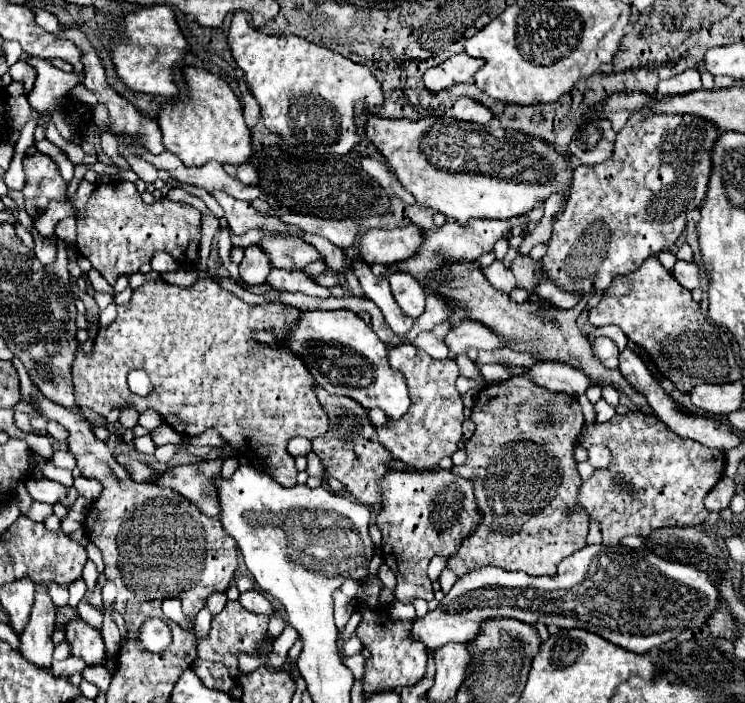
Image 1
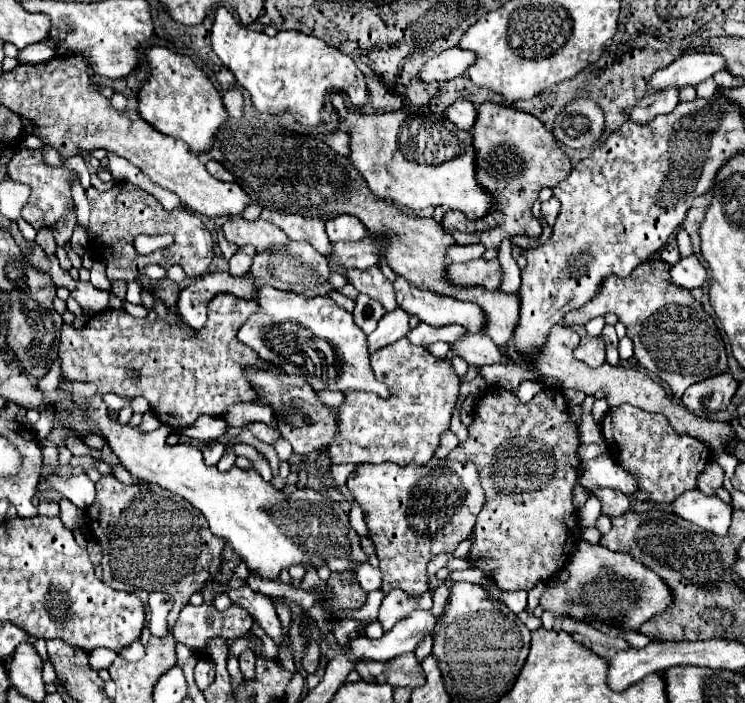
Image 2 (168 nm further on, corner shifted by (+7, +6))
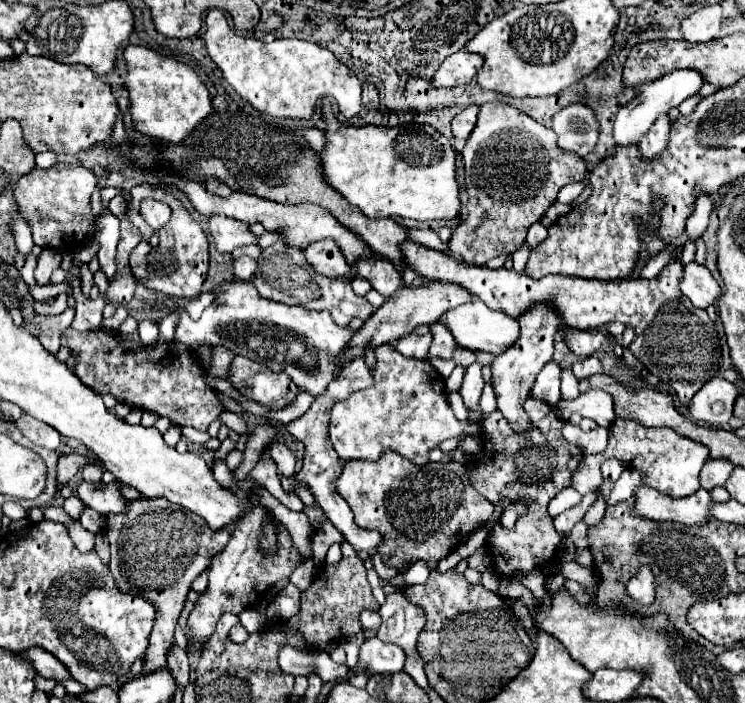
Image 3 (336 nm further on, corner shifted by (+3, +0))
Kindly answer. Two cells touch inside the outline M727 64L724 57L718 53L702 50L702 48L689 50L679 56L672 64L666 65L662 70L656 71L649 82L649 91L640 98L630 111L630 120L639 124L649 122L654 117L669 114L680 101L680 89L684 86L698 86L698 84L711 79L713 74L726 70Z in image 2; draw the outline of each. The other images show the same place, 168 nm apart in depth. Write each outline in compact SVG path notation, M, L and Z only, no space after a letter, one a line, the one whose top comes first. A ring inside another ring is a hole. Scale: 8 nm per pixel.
M702 48L689 50L651 76L649 91L664 90L670 86L677 86L679 89L684 86L696 87L726 68L726 60L718 53Z
M677 86L648 91L630 111L630 120L639 124L649 122L658 115L669 114L680 102L680 89Z

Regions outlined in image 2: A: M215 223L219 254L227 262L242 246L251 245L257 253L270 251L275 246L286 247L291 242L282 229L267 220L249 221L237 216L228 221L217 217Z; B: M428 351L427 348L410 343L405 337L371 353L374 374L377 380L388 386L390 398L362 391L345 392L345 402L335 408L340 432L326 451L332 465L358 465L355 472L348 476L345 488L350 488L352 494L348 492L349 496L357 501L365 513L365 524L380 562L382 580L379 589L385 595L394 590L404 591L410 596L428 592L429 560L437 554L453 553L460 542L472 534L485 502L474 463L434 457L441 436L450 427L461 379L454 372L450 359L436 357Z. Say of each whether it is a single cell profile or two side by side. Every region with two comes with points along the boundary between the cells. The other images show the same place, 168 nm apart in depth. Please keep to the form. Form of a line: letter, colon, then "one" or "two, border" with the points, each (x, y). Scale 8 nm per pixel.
A: two, border (222, 218), (221, 228), (223, 235), (239, 246)
B: two, border (433, 456), (423, 465), (415, 462), (400, 465), (391, 461), (366, 462), (358, 465)

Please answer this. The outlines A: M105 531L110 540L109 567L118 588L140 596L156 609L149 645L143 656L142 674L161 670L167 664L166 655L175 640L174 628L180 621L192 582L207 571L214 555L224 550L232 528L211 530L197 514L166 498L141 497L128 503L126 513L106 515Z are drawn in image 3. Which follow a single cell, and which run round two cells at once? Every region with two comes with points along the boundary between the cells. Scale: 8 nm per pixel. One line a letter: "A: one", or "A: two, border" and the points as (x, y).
A: one

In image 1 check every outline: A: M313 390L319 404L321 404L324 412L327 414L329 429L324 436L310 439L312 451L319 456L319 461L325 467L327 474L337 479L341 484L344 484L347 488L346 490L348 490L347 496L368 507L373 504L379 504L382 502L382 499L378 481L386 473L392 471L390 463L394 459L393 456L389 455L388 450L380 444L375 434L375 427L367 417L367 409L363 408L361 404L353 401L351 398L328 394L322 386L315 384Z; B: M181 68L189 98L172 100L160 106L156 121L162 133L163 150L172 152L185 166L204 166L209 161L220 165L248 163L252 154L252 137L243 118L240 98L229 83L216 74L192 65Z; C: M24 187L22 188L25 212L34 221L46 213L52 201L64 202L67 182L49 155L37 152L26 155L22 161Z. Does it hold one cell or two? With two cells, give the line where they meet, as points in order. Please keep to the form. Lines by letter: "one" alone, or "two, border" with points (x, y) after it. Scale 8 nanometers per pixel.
A: one
B: one
C: one

